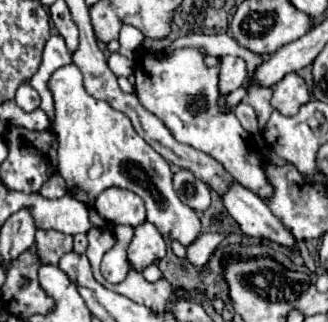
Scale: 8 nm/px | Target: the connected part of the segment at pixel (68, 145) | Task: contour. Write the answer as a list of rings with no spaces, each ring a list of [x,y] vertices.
[[[76,64],[62,66],[54,72],[50,78],[50,90],[56,106],[52,132],[58,140],[58,172],[66,180],[68,194],[86,206],[94,206],[96,196],[110,186],[132,190],[144,200],[148,222],[152,222],[160,234],[170,236],[184,246],[192,244],[200,234],[200,220],[174,192],[168,162],[136,134],[130,118],[114,110],[110,104],[92,98],[84,90],[82,72]]]

